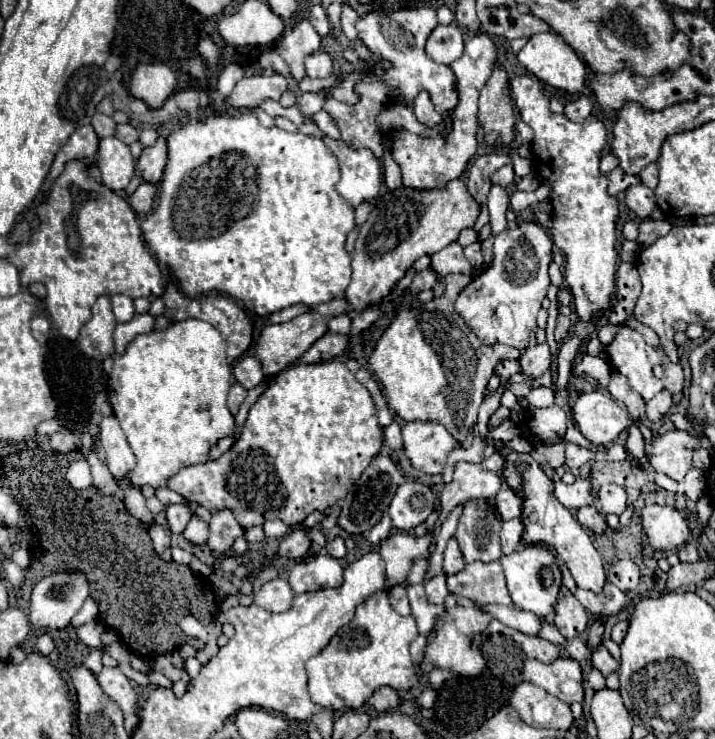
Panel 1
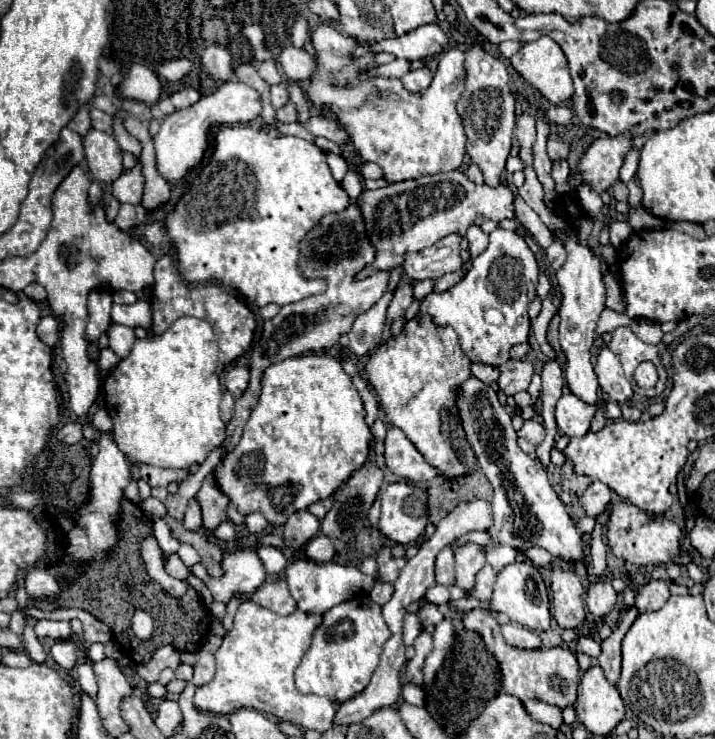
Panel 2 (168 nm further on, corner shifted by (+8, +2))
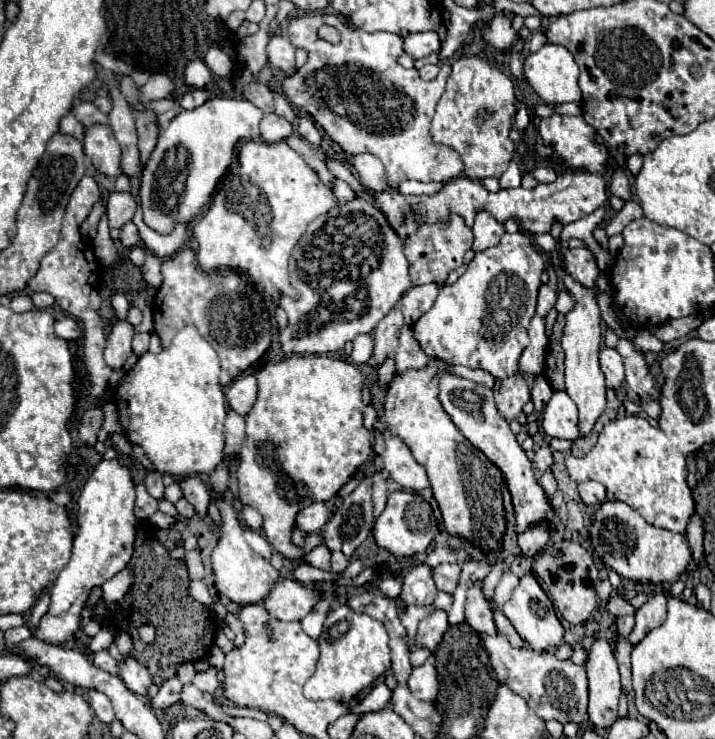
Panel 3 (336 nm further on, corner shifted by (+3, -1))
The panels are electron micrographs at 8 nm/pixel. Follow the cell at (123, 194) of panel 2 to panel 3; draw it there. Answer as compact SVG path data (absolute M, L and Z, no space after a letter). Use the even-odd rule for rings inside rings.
M113 191L107 199L107 217L109 217L109 227L123 227L127 221L133 219L137 209L137 201L129 191Z

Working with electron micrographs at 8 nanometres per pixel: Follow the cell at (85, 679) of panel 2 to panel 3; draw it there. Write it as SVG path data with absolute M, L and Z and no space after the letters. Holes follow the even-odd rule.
M89 689L89 703L95 711L95 715L103 721L103 723L109 723L115 719L115 713L113 713L113 705L109 701L109 697L97 689Z

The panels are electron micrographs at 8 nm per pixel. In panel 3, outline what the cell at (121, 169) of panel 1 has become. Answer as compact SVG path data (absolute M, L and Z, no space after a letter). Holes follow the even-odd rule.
M93 125L85 131L83 147L95 169L107 177L121 175L121 149L109 125Z

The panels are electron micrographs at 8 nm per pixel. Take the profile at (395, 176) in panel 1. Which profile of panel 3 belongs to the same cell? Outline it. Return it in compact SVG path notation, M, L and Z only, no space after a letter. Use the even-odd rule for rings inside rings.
M363 153L363 155L355 155L353 157L353 167L355 171L359 173L359 179L361 183L379 193L379 191L385 191L387 189L387 177L385 177L385 167L381 165L381 161L377 161L377 157L369 155L369 153Z

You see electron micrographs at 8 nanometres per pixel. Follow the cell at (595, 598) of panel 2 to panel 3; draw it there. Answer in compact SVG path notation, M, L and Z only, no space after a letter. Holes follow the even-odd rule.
M613 595L613 597L607 601L607 611L609 611L609 613L613 613L615 617L635 613L635 609L633 609L625 599L621 599L619 595Z

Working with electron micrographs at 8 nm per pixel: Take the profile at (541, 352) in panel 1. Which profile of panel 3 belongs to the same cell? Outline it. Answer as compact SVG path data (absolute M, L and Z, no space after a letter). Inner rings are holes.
M517 371L515 375L509 375L507 379L503 379L499 389L495 391L497 409L507 421L517 419L523 405L529 399L531 399L531 389L529 389L529 385L525 381L525 375L521 371Z

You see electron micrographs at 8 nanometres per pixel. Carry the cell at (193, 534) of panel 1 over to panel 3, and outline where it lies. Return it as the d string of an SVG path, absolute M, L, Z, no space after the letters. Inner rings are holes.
M185 477L183 481L183 497L195 507L199 517L207 517L207 507L211 503L211 493L199 477Z

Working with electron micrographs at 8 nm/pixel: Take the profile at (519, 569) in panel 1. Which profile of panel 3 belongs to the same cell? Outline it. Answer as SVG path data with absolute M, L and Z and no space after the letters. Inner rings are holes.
M527 573L521 577L519 585L515 587L511 599L503 605L503 613L505 617L513 623L513 627L517 629L517 633L529 641L531 649L535 651L547 651L547 649L553 649L557 647L561 641L563 641L563 627L559 623L559 619L555 617L555 609L553 609L553 603L551 599L545 595L545 591L541 589L541 585L537 583L535 575Z

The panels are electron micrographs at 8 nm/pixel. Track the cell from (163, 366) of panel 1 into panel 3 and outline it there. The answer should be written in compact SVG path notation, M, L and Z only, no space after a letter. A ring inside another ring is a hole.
M187 325L161 353L143 353L115 389L115 405L125 437L145 451L145 455L159 473L169 473L173 477L211 473L223 459L223 421L227 415L227 401L219 383L219 371L221 363L217 351L199 335L197 327Z

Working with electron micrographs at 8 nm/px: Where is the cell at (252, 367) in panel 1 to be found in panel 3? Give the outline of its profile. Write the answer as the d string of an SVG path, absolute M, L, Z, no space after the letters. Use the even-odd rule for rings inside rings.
M253 375L237 377L227 387L229 407L241 415L247 415L257 399L257 381Z

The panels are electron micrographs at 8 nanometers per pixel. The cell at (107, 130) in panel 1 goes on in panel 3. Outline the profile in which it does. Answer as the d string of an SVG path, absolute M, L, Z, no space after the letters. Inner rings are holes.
M67 113L67 115L61 119L61 133L73 135L73 137L77 137L79 141L83 141L85 127L79 123L79 119L77 119L73 113Z

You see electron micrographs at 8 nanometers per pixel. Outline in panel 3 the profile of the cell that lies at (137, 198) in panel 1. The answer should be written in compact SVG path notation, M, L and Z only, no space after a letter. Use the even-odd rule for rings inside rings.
M125 223L123 227L121 227L121 243L123 243L123 247L133 247L133 245L139 245L139 233L137 233L137 227L135 227L135 223Z

